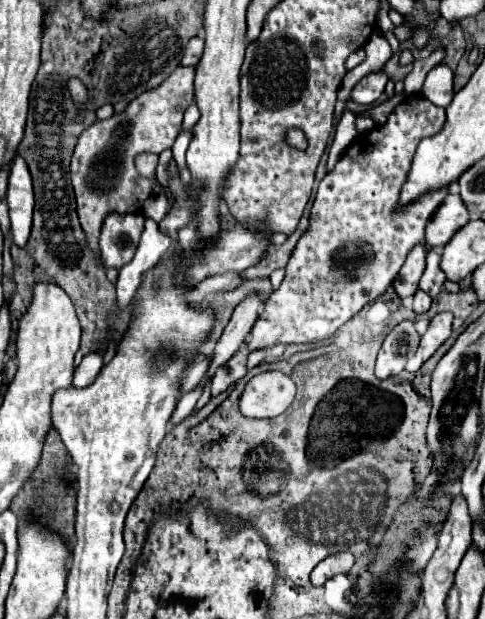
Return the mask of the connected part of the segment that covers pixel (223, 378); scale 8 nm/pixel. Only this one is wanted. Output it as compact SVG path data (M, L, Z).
M243 344L241 350L227 364L223 364L223 368L219 368L219 372L213 376L213 382L211 382L211 398L225 392L229 386L237 384L247 374L247 368L245 368L247 356L249 352L247 352L247 346Z

